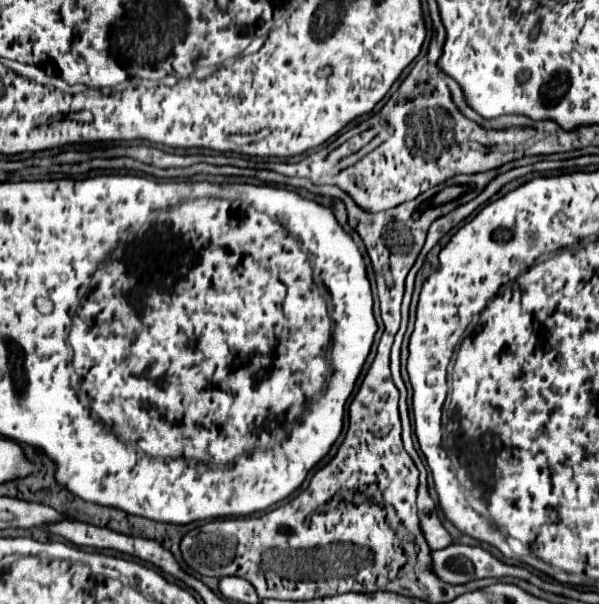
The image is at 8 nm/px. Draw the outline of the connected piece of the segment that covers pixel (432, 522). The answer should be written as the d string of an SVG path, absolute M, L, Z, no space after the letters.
M391 352L391 374L393 374L393 382L401 394L399 398L399 416L401 416L401 424L403 424L403 446L407 450L407 454L413 458L413 462L417 464L421 476L419 476L419 486L417 486L417 510L419 510L419 526L421 532L425 536L425 542L429 544L429 548L439 550L451 544L451 536L447 534L447 530L443 528L439 516L437 516L437 506L435 502L429 498L427 492L427 468L421 460L421 456L415 452L413 442L411 442L411 424L409 424L409 414L407 414L407 390L405 384L401 380L401 372L399 372L399 352Z

